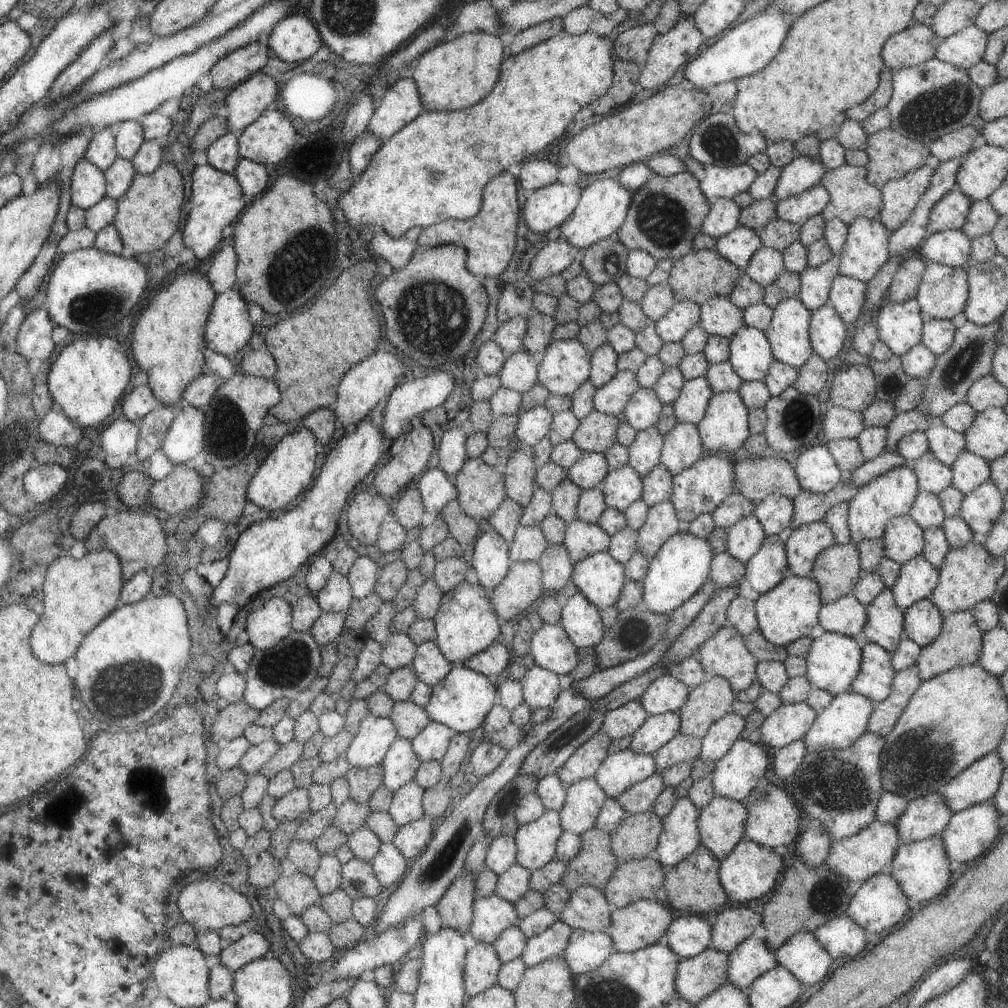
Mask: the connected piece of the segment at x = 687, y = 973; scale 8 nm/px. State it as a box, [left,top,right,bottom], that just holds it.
[674,948,728,1005]

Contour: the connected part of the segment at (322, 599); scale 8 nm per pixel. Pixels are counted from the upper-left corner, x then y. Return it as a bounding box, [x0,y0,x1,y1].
[314,574,352,613]

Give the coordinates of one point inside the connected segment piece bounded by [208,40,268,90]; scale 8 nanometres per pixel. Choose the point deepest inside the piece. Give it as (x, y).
(235, 67)

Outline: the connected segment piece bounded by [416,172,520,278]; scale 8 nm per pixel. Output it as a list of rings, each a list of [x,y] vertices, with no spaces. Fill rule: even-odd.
[[[509,172],[493,176],[483,188],[479,211],[466,220],[446,219],[423,227],[416,239],[421,247],[435,247],[446,243],[460,245],[466,253],[465,269],[473,276],[496,278],[505,270],[514,252],[519,204],[515,178]]]

